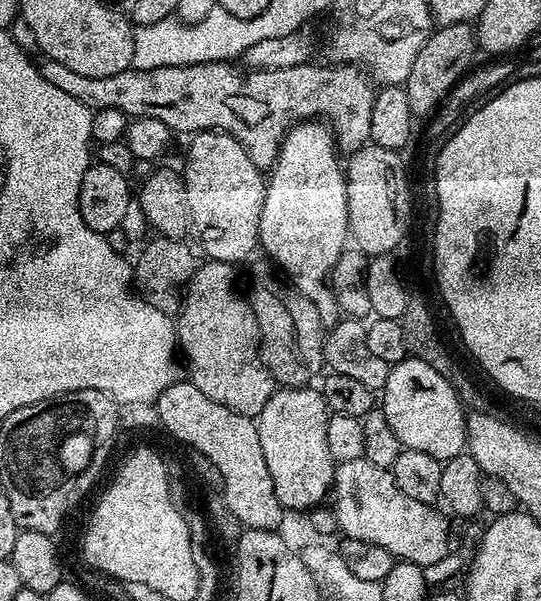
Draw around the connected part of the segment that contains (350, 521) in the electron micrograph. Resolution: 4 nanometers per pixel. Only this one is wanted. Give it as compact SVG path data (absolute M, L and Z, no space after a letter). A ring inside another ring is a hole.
M364 458L356 462L344 462L334 470L332 485L332 509L343 537L362 539L383 547L399 561L410 561L425 568L448 551L446 545L446 520L437 507L408 498L394 481L389 468L369 464ZM390 504L394 517L390 520Z

